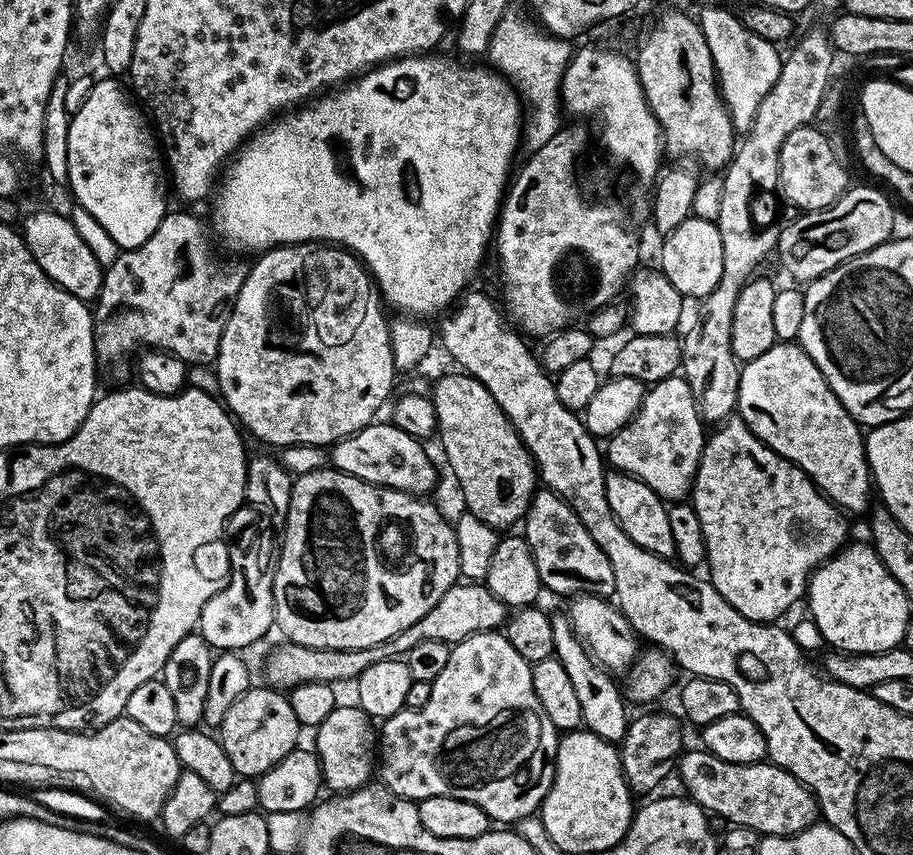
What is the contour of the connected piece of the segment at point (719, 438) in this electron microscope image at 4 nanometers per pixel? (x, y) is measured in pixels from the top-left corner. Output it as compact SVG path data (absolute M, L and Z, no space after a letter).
M733 414L723 421L715 429L716 432L707 437L702 450L702 458L700 465L696 471L696 481L692 483L692 491L690 493L690 503L693 510L698 514L698 522L702 522L702 534L704 535L704 550L706 553L706 569L707 575L710 577L713 586L718 590L718 594L722 594L722 598L726 598L726 602L730 602L730 606L734 606L734 610L738 610L738 614L742 614L746 619L753 620L759 624L767 624L769 622L779 621L779 616L783 612L788 612L796 603L805 599L808 591L808 582L812 578L813 572L825 564L826 561L832 559L841 548L845 547L848 536L848 520L849 517L841 512L823 492L817 488L816 483L812 481L800 467L792 464L786 458L782 458L774 449L767 448L758 437L754 435L750 429L744 424L744 420L739 414Z

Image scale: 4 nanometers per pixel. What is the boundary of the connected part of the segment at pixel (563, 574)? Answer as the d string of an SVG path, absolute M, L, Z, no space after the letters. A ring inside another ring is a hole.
M537 491L532 497L528 514L522 521L522 535L528 541L541 585L556 596L615 597L614 570L610 558L602 554L598 542L590 538L590 530L582 526L578 514L557 492Z

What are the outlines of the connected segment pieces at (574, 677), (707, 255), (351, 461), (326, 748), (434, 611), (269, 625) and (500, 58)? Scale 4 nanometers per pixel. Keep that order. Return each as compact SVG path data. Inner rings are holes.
M553 615L552 629L554 630L554 655L558 662L562 662L562 667L566 669L566 674L574 685L574 691L578 694L578 702L582 706L583 727L598 738L609 742L620 742L627 734L630 723L629 705L626 703L621 685L617 681L616 684L612 681L615 680L613 673L605 672L593 660L583 642L577 638L576 631L572 629L572 622L567 615Z
M691 215L674 231L663 237L664 245L660 248L659 271L679 290L685 298L703 298L718 286L722 278L722 234L715 221L706 221Z
M373 422L362 430L342 438L331 445L330 464L340 472L350 474L362 482L376 484L379 488L393 488L399 492L428 494L436 484L436 468L428 457L425 445L416 437L398 430L390 422Z
M337 706L330 718L326 718L326 722L322 722L319 728L315 729L314 736L314 751L320 757L324 784L332 787L333 793L353 792L355 788L361 788L373 779L374 765L378 760L378 732L374 727L373 717L359 706Z
M457 582L450 586L450 590L446 590L446 594L442 594L442 598L438 598L438 602L434 602L434 606L430 606L430 610L426 610L426 614L422 618L418 618L418 622L414 622L414 626L406 626L406 630L394 634L394 638L390 638L386 642L378 642L374 646L355 648L354 650L311 648L291 642L280 642L280 645L273 650L272 661L268 664L267 683L277 690L291 690L306 682L322 682L323 684L340 686L343 680L356 681L362 674L362 670L370 670L370 666L374 666L374 662L407 657L408 652L414 650L414 646L418 646L418 642L426 642L427 640L430 642L446 642L451 646L479 632L497 631L507 621L509 615L509 609L505 604L498 598L494 598L494 594L490 594L490 590L483 583Z
M241 506L228 520L228 585L206 606L198 625L199 635L213 650L244 650L268 631L273 631L276 607L272 593L272 577L276 575L278 536L272 533L273 517L258 507Z
M516 11L507 12L502 22L494 26L486 60L520 93L520 99L528 111L524 121L522 144L525 149L528 147L529 153L534 153L546 146L546 142L550 142L550 138L554 138L554 134L558 134L562 127L560 87L566 74L566 66L572 60L574 44L571 39L552 35L535 19L527 20L522 13Z

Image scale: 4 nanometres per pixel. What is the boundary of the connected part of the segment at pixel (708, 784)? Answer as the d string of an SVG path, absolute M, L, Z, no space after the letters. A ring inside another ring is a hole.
M704 750L685 751L678 760L678 773L684 783L687 799L693 800L699 808L713 817L721 816L722 819L729 820L729 825L749 828L761 837L795 836L797 832L804 832L817 823L818 805L812 791L801 784L798 778L794 778L794 774L771 762L735 764L722 762L722 758Z

